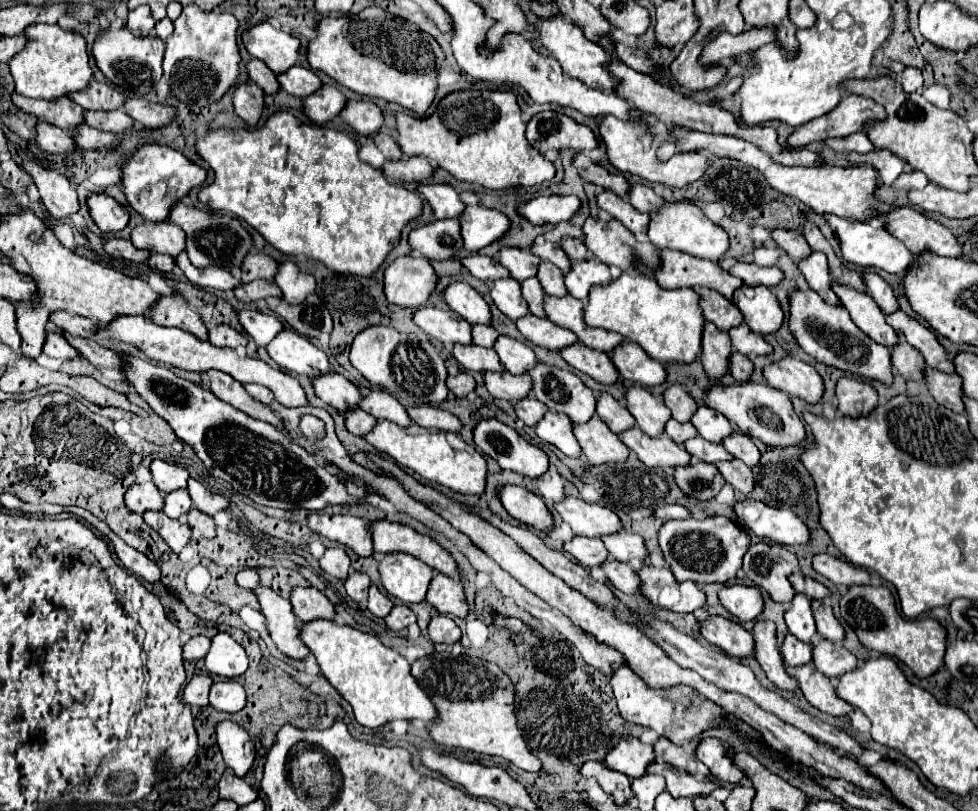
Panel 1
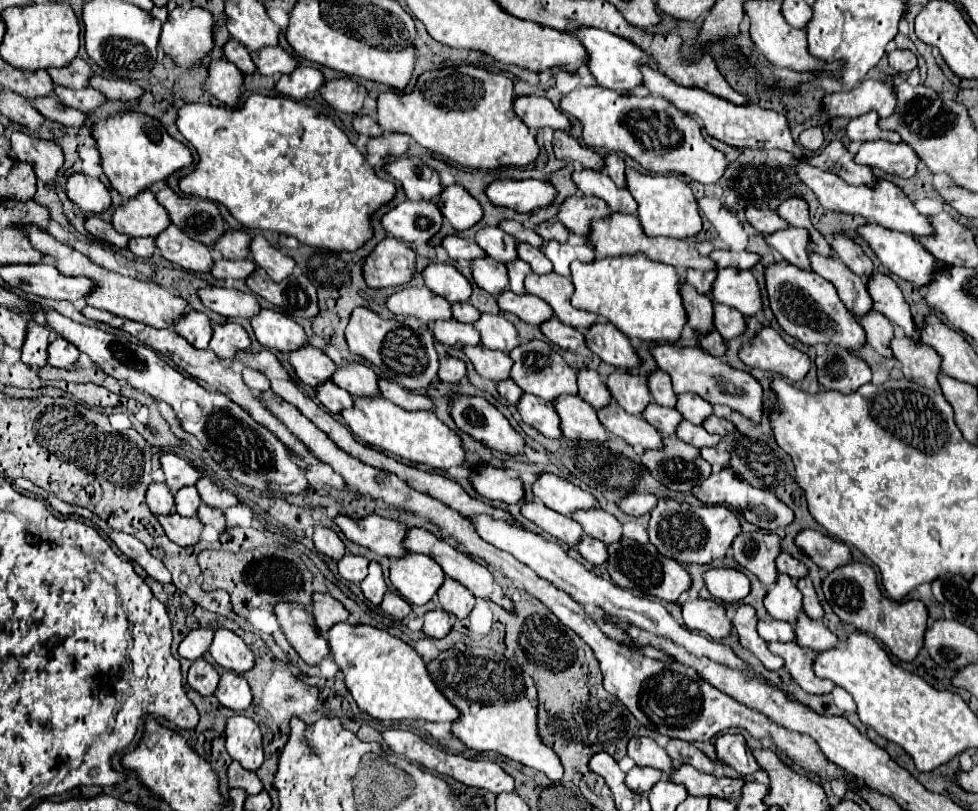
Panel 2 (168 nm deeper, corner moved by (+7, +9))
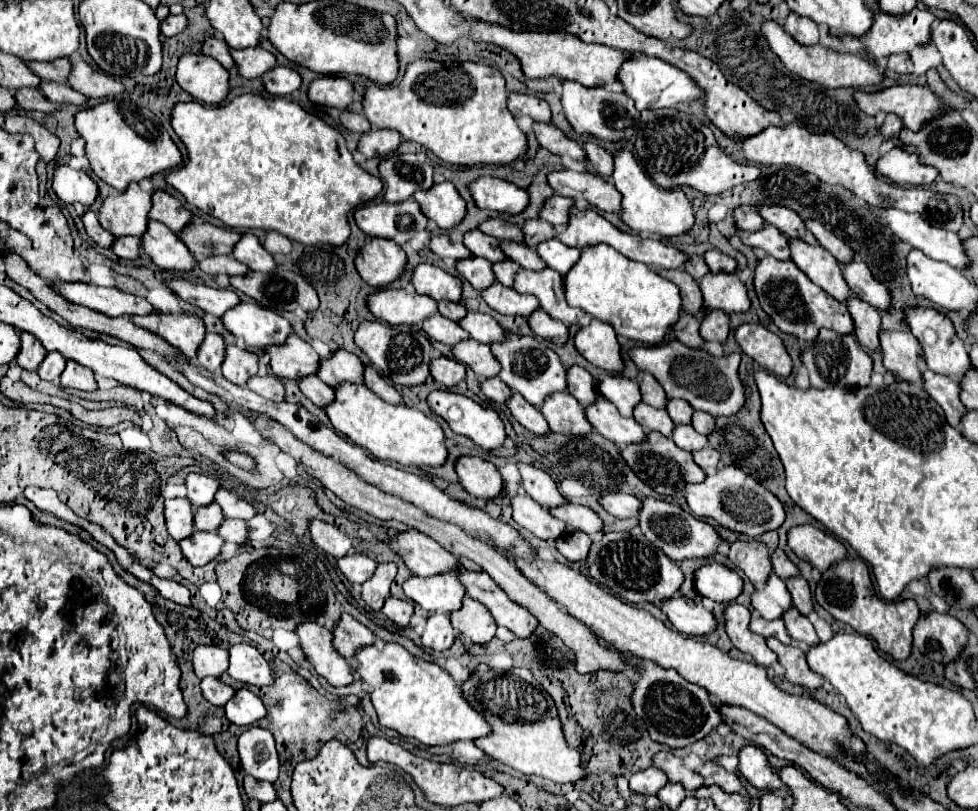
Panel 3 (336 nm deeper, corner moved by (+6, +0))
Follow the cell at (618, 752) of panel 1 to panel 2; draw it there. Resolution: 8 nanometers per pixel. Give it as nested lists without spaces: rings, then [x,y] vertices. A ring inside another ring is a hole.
[[[636,737],[628,743],[628,757],[636,761],[636,765],[650,765],[654,769],[664,771],[666,775],[672,775],[676,765],[672,763],[666,749],[662,749],[654,739],[650,737]]]

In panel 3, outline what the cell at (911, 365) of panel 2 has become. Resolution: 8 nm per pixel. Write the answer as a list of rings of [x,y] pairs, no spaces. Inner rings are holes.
[[[881,332],[881,350],[883,364],[895,378],[923,386],[921,344],[911,332]]]

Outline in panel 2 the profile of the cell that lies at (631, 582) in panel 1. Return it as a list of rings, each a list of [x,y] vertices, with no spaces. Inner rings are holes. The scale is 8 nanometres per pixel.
[[[582,535],[580,543],[578,543],[576,547],[578,547],[580,555],[582,555],[586,561],[594,563],[594,565],[602,565],[602,563],[606,563],[606,559],[608,559],[606,545],[604,545],[602,541],[598,541],[598,539],[588,537],[588,535]]]

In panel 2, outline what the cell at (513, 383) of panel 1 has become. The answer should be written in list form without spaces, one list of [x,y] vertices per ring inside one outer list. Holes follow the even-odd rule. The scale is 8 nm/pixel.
[[[478,343],[478,345],[466,345],[462,351],[472,361],[474,369],[478,371],[478,375],[482,375],[486,379],[492,379],[496,383],[510,377],[512,359],[508,357],[508,353],[492,351],[488,347],[484,347],[482,343]]]

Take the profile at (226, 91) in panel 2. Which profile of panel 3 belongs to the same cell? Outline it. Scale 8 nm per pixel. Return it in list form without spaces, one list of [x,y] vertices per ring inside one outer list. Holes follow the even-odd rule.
[[[183,54],[177,64],[177,82],[205,104],[221,104],[229,94],[229,72],[211,56]]]

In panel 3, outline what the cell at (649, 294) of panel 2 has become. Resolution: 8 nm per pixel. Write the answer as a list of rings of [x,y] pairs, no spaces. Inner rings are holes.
[[[607,244],[587,246],[581,250],[581,258],[567,272],[565,294],[573,308],[581,308],[589,316],[611,324],[615,334],[643,344],[661,344],[681,316],[679,288],[659,276],[647,264],[637,264],[627,256],[621,256]]]

